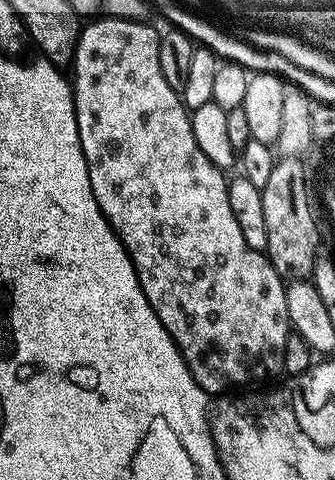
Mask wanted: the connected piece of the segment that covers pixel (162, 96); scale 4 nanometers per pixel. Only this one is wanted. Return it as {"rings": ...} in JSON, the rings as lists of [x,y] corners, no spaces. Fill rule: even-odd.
{"rings":[[[100,16],[97,22],[92,22],[81,29],[76,38],[76,47],[72,51],[70,63],[70,81],[72,84],[72,99],[76,102],[76,119],[78,120],[78,136],[82,140],[82,152],[86,156],[86,164],[90,172],[90,188],[94,188],[94,196],[98,206],[108,218],[108,222],[124,241],[128,254],[136,269],[138,280],[142,284],[142,292],[146,292],[146,300],[154,308],[154,312],[168,332],[176,341],[176,347],[182,352],[196,383],[205,388],[212,388],[217,382],[220,386],[244,386],[247,382],[264,382],[267,378],[278,375],[284,369],[284,353],[290,333],[288,309],[286,308],[286,283],[278,276],[267,253],[250,248],[246,244],[242,232],[238,228],[238,220],[234,220],[234,212],[230,209],[228,195],[229,179],[225,171],[219,170],[210,160],[206,160],[202,148],[198,148],[198,140],[194,140],[194,128],[190,111],[184,104],[183,97],[170,88],[166,76],[162,74],[160,63],[160,35],[147,20],[128,18],[113,18]]]}

